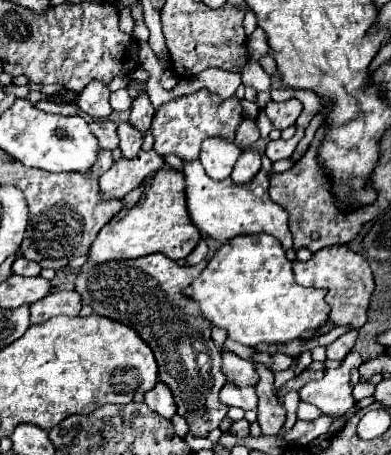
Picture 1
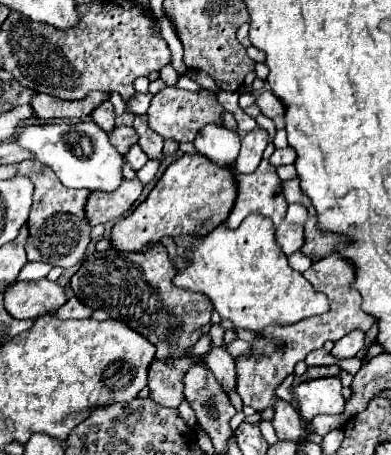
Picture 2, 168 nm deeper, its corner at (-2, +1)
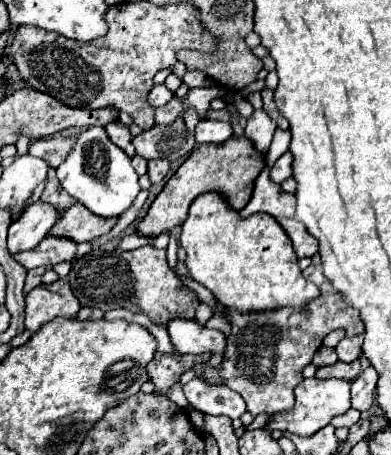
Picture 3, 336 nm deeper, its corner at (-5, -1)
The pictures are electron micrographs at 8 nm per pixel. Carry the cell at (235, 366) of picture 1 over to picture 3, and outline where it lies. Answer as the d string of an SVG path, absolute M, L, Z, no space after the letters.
M308 266L304 270L304 278L316 282L320 288L320 296L304 312L292 312L290 308L282 308L280 312L266 312L264 316L236 316L236 312L230 312L232 334L226 340L228 344L222 366L220 370L206 370L206 380L210 384L226 380L226 386L244 398L248 412L254 416L260 412L276 414L292 410L294 388L302 382L302 368L310 364L314 352L322 346L322 340L330 332L344 330L346 336L364 332L360 312L344 302L320 266Z

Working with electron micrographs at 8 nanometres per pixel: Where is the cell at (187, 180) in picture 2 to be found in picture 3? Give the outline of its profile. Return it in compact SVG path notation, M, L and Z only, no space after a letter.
M232 136L228 144L204 144L196 148L190 158L176 170L176 174L166 182L164 190L156 196L144 220L136 226L136 232L146 238L156 238L164 232L174 230L176 226L182 226L188 218L190 204L206 192L220 194L228 202L228 206L238 212L248 204L260 168L264 168L264 156L256 156L256 150L252 148L252 144L248 144L244 136Z

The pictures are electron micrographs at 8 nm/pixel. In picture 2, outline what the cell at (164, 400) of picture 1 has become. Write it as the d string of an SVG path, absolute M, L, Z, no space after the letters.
M155 358L149 366L147 386L151 390L151 398L167 408L177 408L183 402L183 382L181 374L193 366L193 358L169 358L169 362L161 362Z

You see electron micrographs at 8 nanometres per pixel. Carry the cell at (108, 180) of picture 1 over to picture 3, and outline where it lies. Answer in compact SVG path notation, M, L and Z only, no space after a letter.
M76 202L64 214L64 218L58 224L54 224L50 234L68 236L70 240L76 240L80 244L80 242L94 240L98 236L108 234L116 222L118 222L118 218L100 218L94 212L90 212L84 204Z

